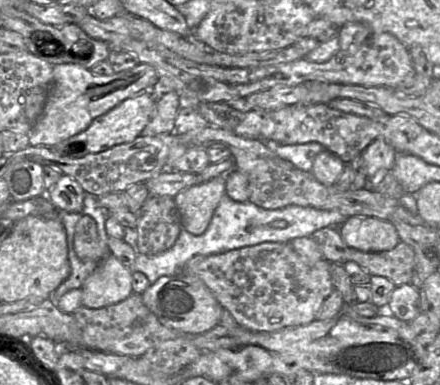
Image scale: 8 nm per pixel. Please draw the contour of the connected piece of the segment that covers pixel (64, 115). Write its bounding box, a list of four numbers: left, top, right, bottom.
[28,63,157,147]

